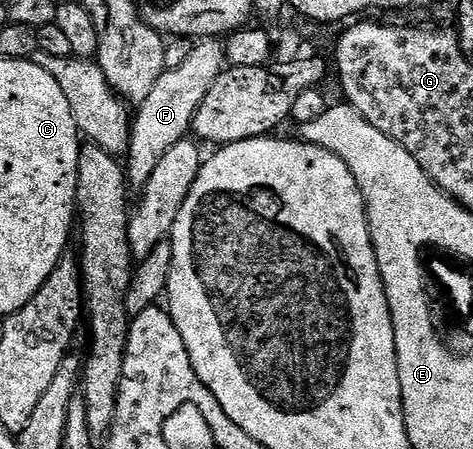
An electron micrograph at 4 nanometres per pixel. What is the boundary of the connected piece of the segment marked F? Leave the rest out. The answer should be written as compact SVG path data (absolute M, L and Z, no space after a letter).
M202 39L193 46L180 67L165 69L160 79L156 79L148 99L137 105L132 117L130 143L124 155L126 180L131 190L141 191L151 178L152 171L159 166L160 159L163 159L176 143L187 140L196 111L204 101L204 95L208 95L208 87L212 87L226 64L223 42L218 39Z

